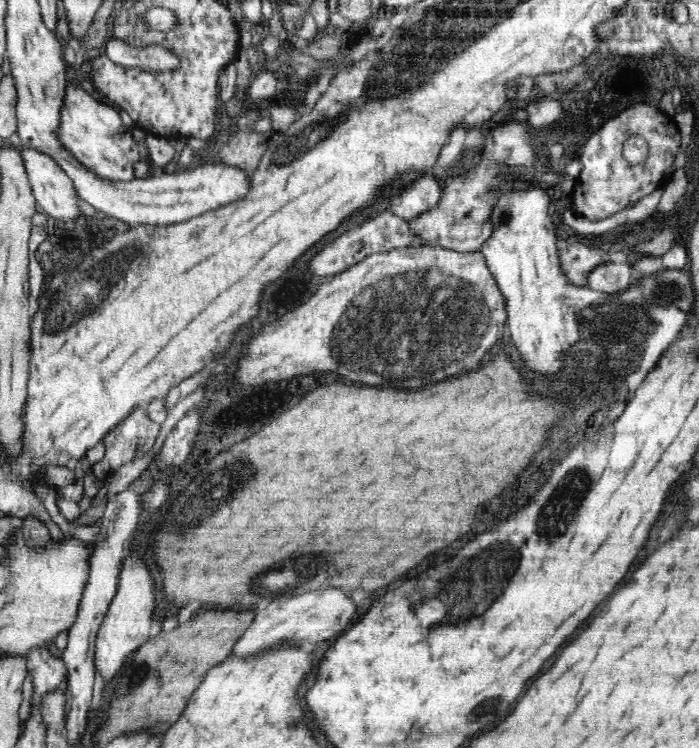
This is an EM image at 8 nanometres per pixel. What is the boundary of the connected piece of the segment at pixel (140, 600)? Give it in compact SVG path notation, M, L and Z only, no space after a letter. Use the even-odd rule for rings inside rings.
M126 556L120 566L119 580L117 581L116 593L108 612L104 616L103 624L96 636L95 666L106 685L105 689L112 686L115 676L122 670L125 659L138 647L150 640L150 627L153 624L152 613L154 612L154 580L148 576L148 566L142 558Z

